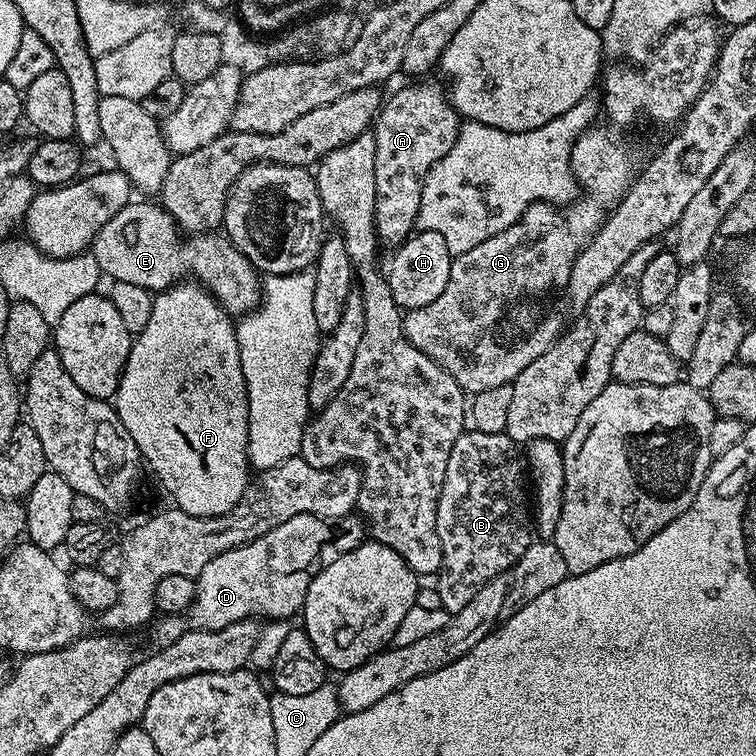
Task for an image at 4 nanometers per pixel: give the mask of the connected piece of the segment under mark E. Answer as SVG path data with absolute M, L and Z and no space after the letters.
M130 202L124 208L115 209L109 216L112 217L97 230L90 248L90 255L96 259L101 273L109 281L131 282L134 286L142 286L153 294L159 294L191 278L201 288L205 288L233 318L243 318L259 305L262 299L261 273L253 268L252 263L236 249L227 235L192 234L185 238L172 217L156 202L153 204Z

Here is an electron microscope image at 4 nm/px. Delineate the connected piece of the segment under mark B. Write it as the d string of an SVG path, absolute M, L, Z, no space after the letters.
M465 431L450 450L450 462L446 462L446 478L440 487L438 518L436 519L438 542L442 546L442 562L434 585L441 595L441 606L450 614L462 610L495 576L505 575L522 554L534 542L534 528L530 523L530 488L526 483L526 464L518 445L505 431L498 434L482 434Z

